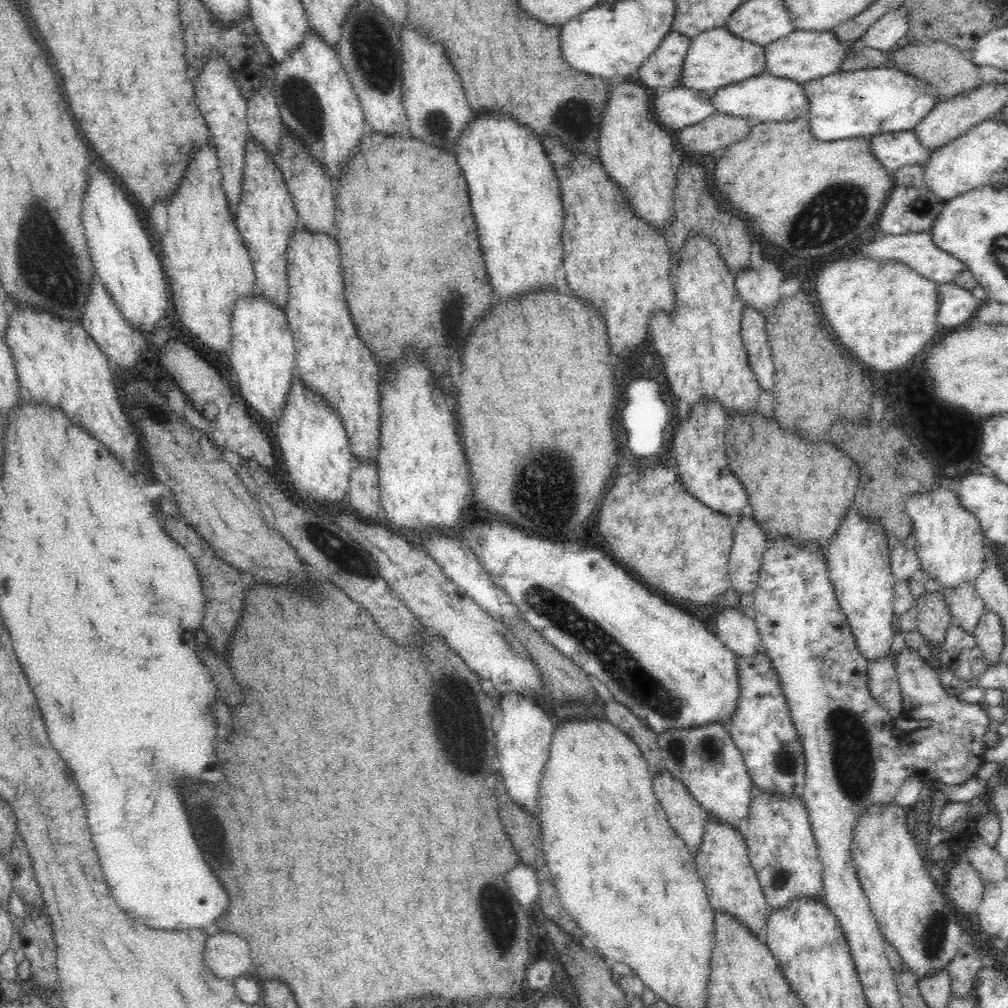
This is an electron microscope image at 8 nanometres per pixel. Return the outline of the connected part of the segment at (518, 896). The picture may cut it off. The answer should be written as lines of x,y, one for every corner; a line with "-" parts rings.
520,863
510,869
506,874
506,884
510,894
524,909
530,910
534,902
537,904
540,888
536,873
530,864

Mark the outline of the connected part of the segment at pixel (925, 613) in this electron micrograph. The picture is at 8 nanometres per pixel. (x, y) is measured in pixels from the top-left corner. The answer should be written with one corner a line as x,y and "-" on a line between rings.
942,592
932,594
923,593
915,604
918,612
919,634
922,634
924,641
933,647
941,648
944,644
946,634
952,626
952,617

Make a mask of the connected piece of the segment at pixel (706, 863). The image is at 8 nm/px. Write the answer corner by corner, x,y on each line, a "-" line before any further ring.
707,818
695,863
715,914
734,917
740,925
744,925
744,929
748,928
752,935
758,937
771,910
752,868
745,839
744,830

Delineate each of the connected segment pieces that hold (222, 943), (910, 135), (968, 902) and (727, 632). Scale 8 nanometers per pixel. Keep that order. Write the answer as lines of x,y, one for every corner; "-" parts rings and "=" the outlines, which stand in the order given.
208,932
203,954
208,968
220,979
252,974
251,946
244,937
229,932
=
914,131
881,133
869,138
870,153
890,174
906,164
926,167
930,154
925,150
=
963,855
958,864
951,866
950,879
943,890
948,894
953,909
960,916
968,916
978,911
984,889
976,869
=
720,608
716,625
720,641
737,658
750,660
763,653
755,620
747,617
739,608

